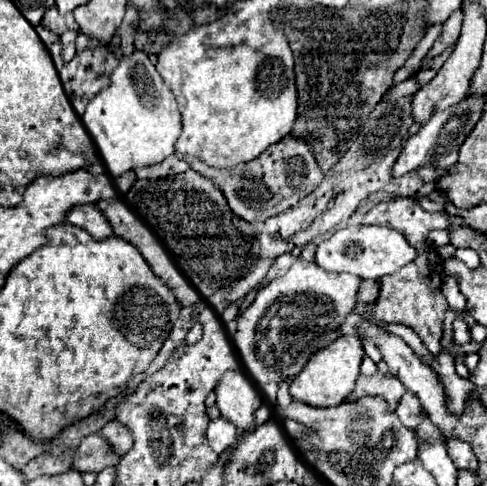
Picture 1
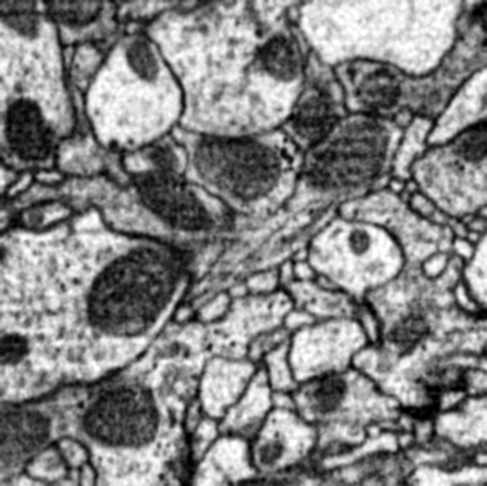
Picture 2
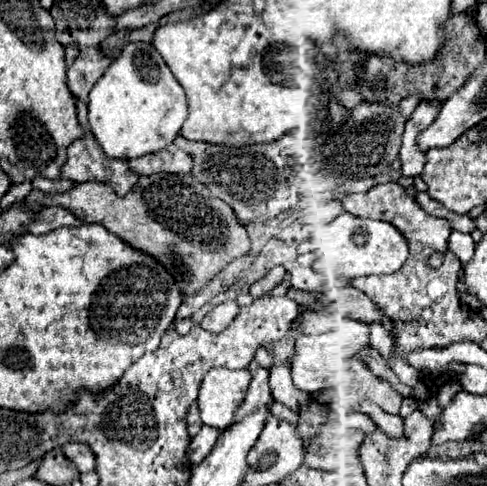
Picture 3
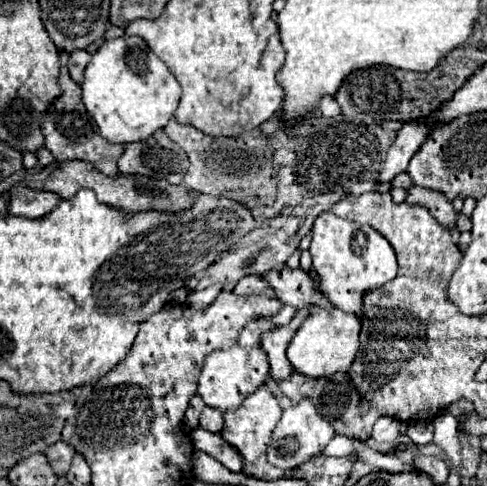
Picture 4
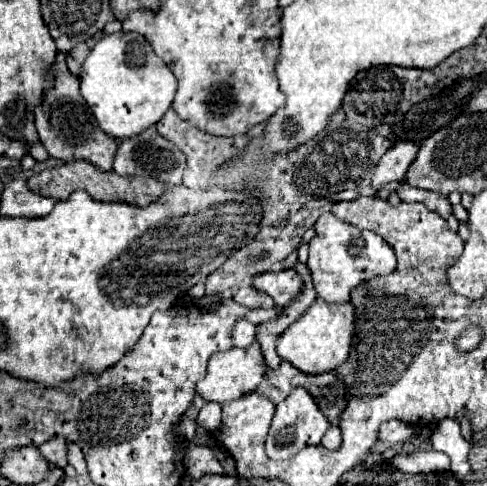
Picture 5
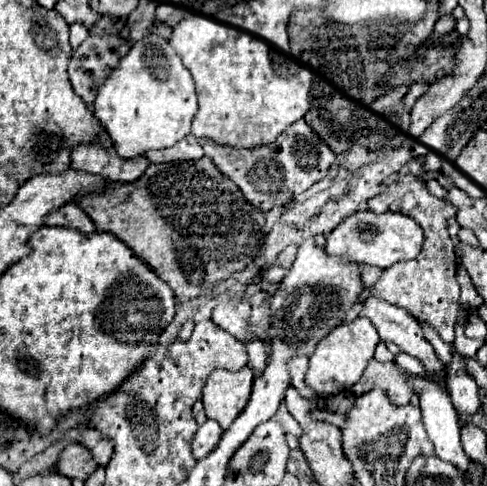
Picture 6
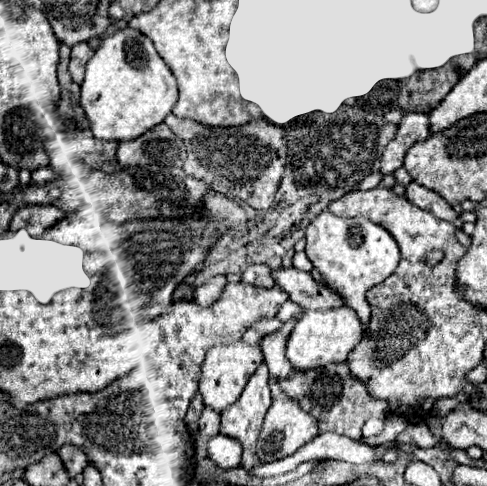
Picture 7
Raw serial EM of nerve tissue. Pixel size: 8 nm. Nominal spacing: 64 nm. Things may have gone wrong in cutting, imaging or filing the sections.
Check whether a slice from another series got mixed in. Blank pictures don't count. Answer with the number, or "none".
none

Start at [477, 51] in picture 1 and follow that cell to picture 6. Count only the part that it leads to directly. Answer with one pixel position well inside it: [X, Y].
[471, 60]

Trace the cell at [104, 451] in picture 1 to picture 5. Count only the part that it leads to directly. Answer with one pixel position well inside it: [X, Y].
[26, 467]

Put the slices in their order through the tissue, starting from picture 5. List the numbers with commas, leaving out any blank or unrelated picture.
5, 4, 7, 2, 3, 6, 1

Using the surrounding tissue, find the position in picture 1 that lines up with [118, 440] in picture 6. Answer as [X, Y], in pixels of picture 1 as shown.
[129, 434]

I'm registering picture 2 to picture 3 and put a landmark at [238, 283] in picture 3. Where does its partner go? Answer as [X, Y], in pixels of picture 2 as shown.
[238, 279]

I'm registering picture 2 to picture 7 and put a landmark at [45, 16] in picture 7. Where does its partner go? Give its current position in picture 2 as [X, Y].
[46, 17]

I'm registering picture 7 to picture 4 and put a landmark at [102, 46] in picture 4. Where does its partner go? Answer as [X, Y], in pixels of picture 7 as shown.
[100, 40]

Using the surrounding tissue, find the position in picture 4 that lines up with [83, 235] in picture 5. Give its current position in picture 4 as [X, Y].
[82, 232]

